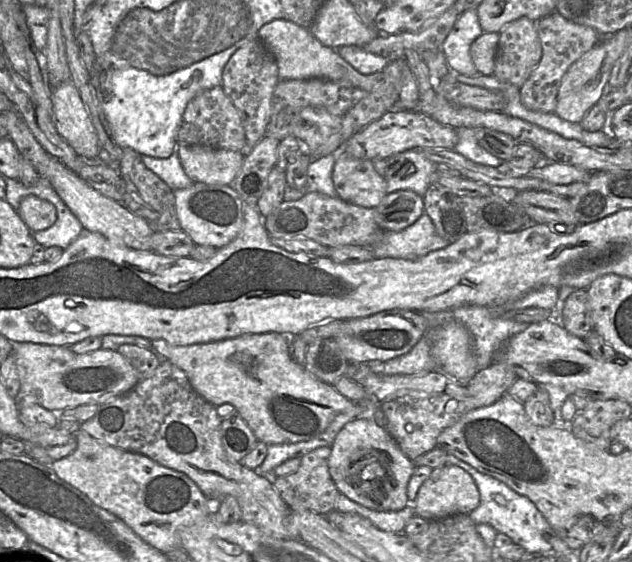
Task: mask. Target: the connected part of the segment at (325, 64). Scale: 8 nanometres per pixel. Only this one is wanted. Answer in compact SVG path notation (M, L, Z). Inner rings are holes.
M272 20L258 31L256 39L259 39L274 56L280 80L320 78L348 83L364 93L372 92L383 80L383 71L369 75L359 73L341 58L335 49L321 44L307 27L290 20Z

